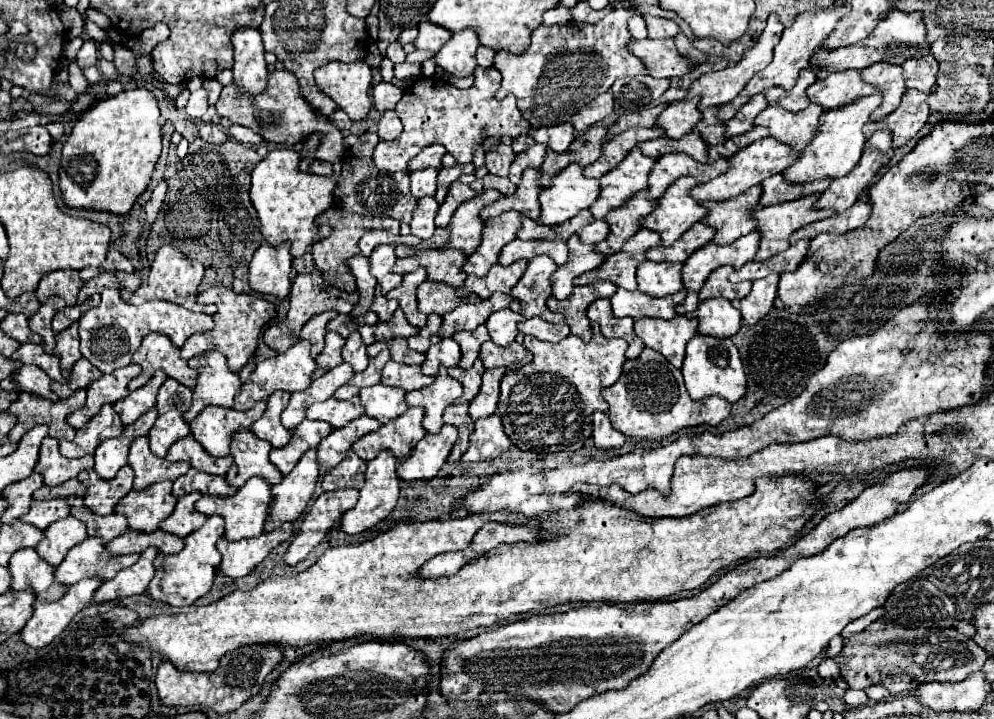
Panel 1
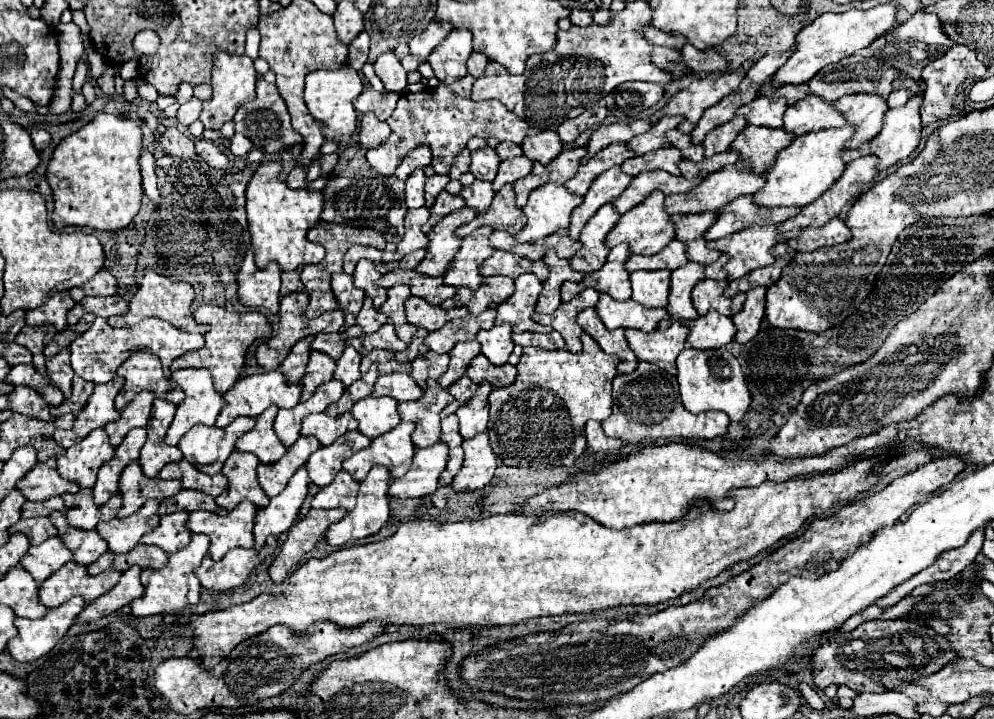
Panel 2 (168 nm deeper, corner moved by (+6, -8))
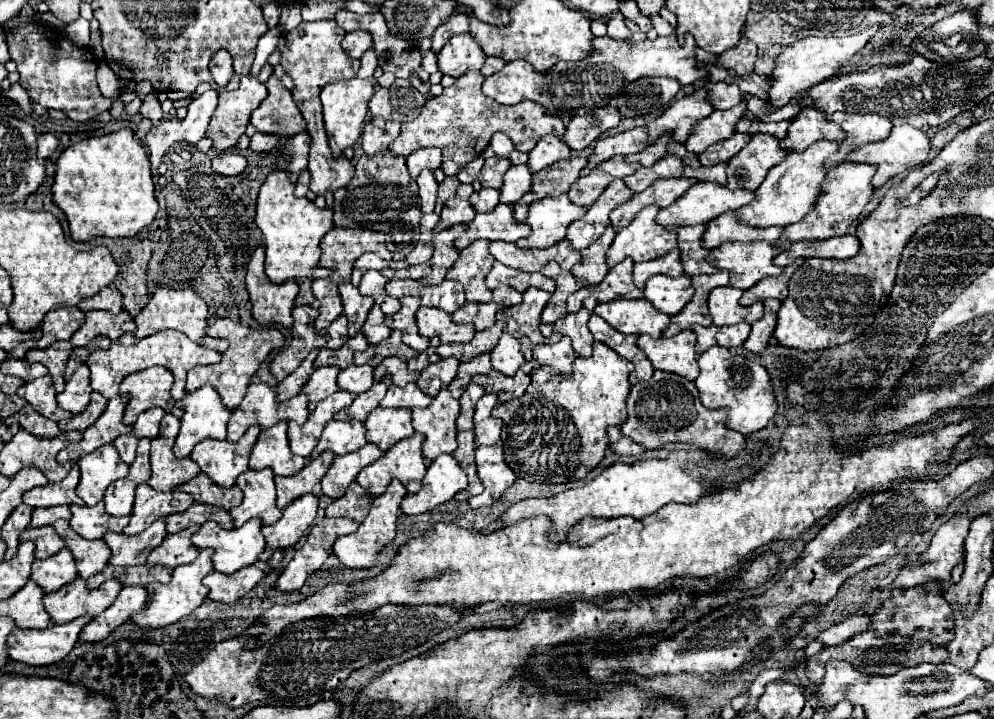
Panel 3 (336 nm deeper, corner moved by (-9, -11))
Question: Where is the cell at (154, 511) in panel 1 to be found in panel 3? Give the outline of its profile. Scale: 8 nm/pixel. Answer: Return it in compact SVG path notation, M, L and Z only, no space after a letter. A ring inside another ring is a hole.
M163 518L155 520L143 534L137 534L137 536L107 532L107 534L103 534L103 540L111 548L109 564L113 564L113 566L145 564L149 552L153 548L157 548L165 536L167 536L167 532L165 532L165 520Z

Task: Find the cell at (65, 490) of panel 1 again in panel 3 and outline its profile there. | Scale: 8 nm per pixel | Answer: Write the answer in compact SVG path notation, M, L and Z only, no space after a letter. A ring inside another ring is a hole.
M53 506L53 508L35 508L33 510L33 518L31 518L31 526L47 526L53 524L55 520L69 520L71 518L71 510L69 506Z

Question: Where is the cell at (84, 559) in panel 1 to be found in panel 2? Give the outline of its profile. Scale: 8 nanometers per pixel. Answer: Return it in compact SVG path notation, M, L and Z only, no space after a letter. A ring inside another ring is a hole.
M68 561L52 577L40 583L40 603L46 607L58 607L74 595L82 595L90 603L110 591L120 575L120 571L104 571L90 577L86 565Z

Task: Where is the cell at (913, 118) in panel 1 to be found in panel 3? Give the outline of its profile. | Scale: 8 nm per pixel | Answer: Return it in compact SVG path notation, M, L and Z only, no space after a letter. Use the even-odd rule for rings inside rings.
M901 124L901 126L893 126L889 138L885 138L883 142L873 142L867 146L861 146L859 150L853 150L851 154L847 154L847 162L863 162L863 164L873 164L877 166L877 172L871 180L873 188L881 188L885 186L889 180L893 180L895 176L909 172L915 166L921 166L927 160L929 154L929 138L925 132L909 126L909 124Z

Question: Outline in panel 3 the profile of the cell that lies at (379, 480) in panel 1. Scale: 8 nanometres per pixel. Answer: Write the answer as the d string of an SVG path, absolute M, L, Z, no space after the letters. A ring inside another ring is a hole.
M393 480L385 494L377 496L373 500L373 506L365 518L365 522L357 528L355 534L351 536L343 536L339 538L335 544L333 544L333 552L335 556L341 560L341 564L345 568L371 568L375 566L377 562L377 554L385 548L385 544L389 544L393 538L395 538L395 522L397 522L397 514L399 514L399 506L401 506L401 500L405 498L407 490L405 486L399 482L399 480Z

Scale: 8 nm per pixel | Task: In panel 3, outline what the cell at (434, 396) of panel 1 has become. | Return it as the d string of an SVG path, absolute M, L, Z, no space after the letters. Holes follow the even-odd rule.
M447 386L433 398L431 406L413 410L413 428L425 436L423 456L435 460L439 454L453 454L457 448L455 420L459 416L459 400L451 398Z

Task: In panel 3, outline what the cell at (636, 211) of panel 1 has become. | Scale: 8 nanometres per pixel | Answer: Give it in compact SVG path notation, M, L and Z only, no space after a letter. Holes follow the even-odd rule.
M607 226L605 234L581 252L579 276L581 276L589 286L597 286L597 284L605 278L605 274L609 272L609 266L607 266L607 262L605 262L605 254L607 254L613 238L615 238L615 230L613 230L611 226Z

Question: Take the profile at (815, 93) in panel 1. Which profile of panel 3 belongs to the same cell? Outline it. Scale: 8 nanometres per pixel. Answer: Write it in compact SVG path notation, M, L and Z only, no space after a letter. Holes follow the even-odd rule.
M801 108L801 112L791 120L787 138L781 140L783 150L787 152L803 152L817 140L831 140L841 142L845 138L845 132L825 120L825 112L819 112L815 108Z

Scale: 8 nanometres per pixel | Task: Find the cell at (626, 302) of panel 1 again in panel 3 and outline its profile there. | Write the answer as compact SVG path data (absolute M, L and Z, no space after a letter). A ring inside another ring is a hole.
M615 298L611 302L597 304L595 314L605 318L607 324L611 324L621 334L649 334L651 338L659 338L671 322L667 314L655 310L645 298Z

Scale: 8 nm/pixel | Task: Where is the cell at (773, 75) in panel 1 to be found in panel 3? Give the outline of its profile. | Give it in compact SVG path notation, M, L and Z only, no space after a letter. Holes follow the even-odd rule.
M739 102L737 106L733 106L729 110L715 110L711 116L707 116L707 118L703 118L703 122L699 122L699 128L695 126L695 134L689 134L689 138L683 146L687 148L687 152L701 154L711 144L731 138L735 132L735 124L743 116L745 110L747 110L747 106L743 106L743 102Z

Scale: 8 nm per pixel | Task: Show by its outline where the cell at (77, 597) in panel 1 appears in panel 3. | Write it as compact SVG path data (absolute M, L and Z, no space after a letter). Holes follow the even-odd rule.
M83 616L63 626L47 626L45 630L13 630L7 638L9 658L29 666L49 666L61 662L75 646L79 632L91 618Z

